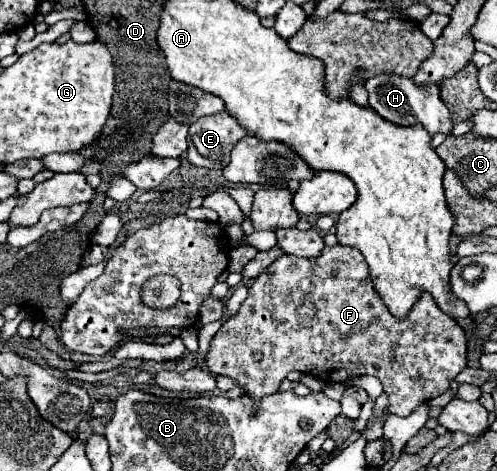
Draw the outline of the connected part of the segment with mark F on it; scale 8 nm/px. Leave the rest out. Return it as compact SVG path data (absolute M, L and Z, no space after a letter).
M335 244L325 246L321 256L313 260L301 256L279 256L249 288L247 300L239 312L223 322L219 332L211 340L211 348L205 356L207 366L215 374L231 376L237 384L245 386L253 398L263 398L279 390L279 384L291 370L313 374L325 382L349 382L355 376L371 374L383 384L389 394L389 412L397 416L411 414L421 402L427 402L449 388L449 382L467 364L467 338L465 330L451 316L443 314L429 292L413 304L405 318L395 318L377 296L369 266L355 248Z

